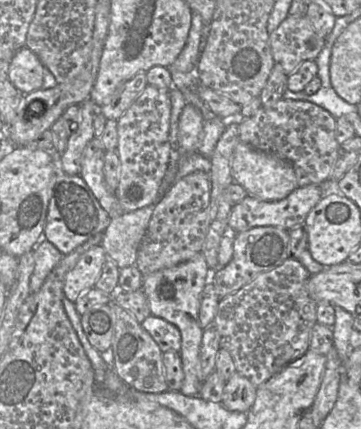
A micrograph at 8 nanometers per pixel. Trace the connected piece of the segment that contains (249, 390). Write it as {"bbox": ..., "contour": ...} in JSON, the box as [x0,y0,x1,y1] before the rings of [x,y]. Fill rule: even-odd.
{"bbox":[221,372,257,412],"contour":[[[235,372],[224,387],[221,403],[229,411],[248,412],[256,398],[257,387],[246,377]]]}

